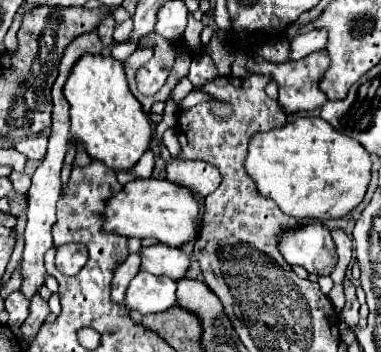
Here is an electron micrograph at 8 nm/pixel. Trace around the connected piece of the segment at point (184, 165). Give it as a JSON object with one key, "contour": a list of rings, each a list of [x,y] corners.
{"contour":[[[162,145],[160,156],[166,162],[166,173],[170,181],[180,183],[202,197],[208,196],[220,185],[220,171],[206,161],[172,159],[165,145]]]}

